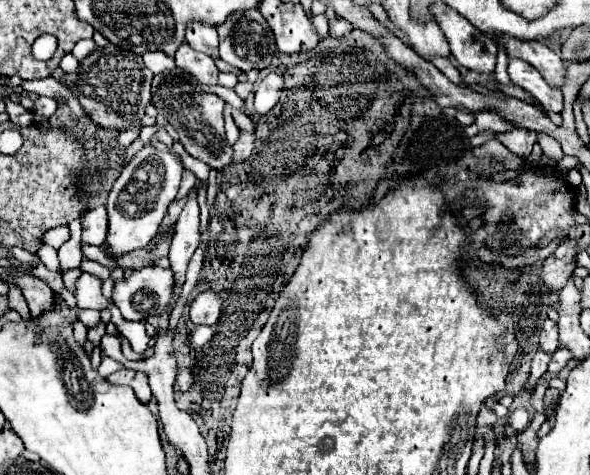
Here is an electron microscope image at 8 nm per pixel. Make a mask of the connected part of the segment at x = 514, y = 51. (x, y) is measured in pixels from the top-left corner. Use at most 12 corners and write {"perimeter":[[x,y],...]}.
{"perimeter":[[505,39],[505,53],[533,65],[557,87],[563,59],[543,43]]}

